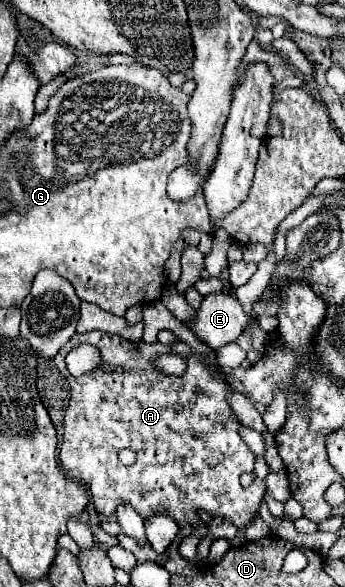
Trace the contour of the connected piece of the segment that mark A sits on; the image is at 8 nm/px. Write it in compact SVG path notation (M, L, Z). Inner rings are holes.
M99 330L87 332L87 334L75 334L57 354L55 366L63 376L67 376L71 398L65 408L65 432L63 432L63 444L59 450L59 460L67 476L75 478L75 482L85 484L87 492L91 494L95 512L107 520L115 518L115 506L121 502L131 504L139 516L145 520L151 516L169 516L177 522L179 528L191 526L193 534L199 530L199 516L197 510L207 510L213 518L225 518L233 522L239 530L247 528L251 520L255 518L259 510L259 502L265 496L267 484L263 478L253 476L253 482L243 486L241 476L253 474L253 462L255 454L247 448L243 442L239 428L241 422L233 414L231 406L227 404L227 394L231 392L229 384L219 376L217 368L207 366L205 360L183 342L177 340L175 344L147 344L147 342L133 342L121 336L103 334ZM79 344L93 344L101 352L101 366L91 370L83 376L71 376L65 368L65 356L71 348ZM173 352L183 358L187 358L187 372L183 376L163 376L161 372L153 370L151 362L159 354ZM121 448L131 448L137 454L137 460L133 466L123 466L117 458Z

